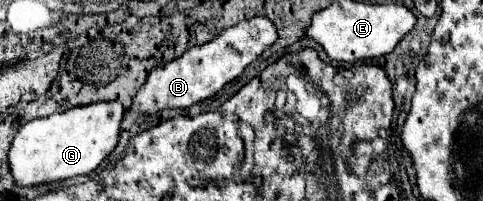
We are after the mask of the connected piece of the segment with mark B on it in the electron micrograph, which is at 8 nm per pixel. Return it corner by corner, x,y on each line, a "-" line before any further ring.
251,18
243,24
223,30
215,40
189,48
183,56
157,66
149,72
143,88
133,98
133,104
127,112
135,114
155,114
165,108
191,108
193,104
217,94
227,82
235,80
257,56
261,56
277,40
277,30
267,18

